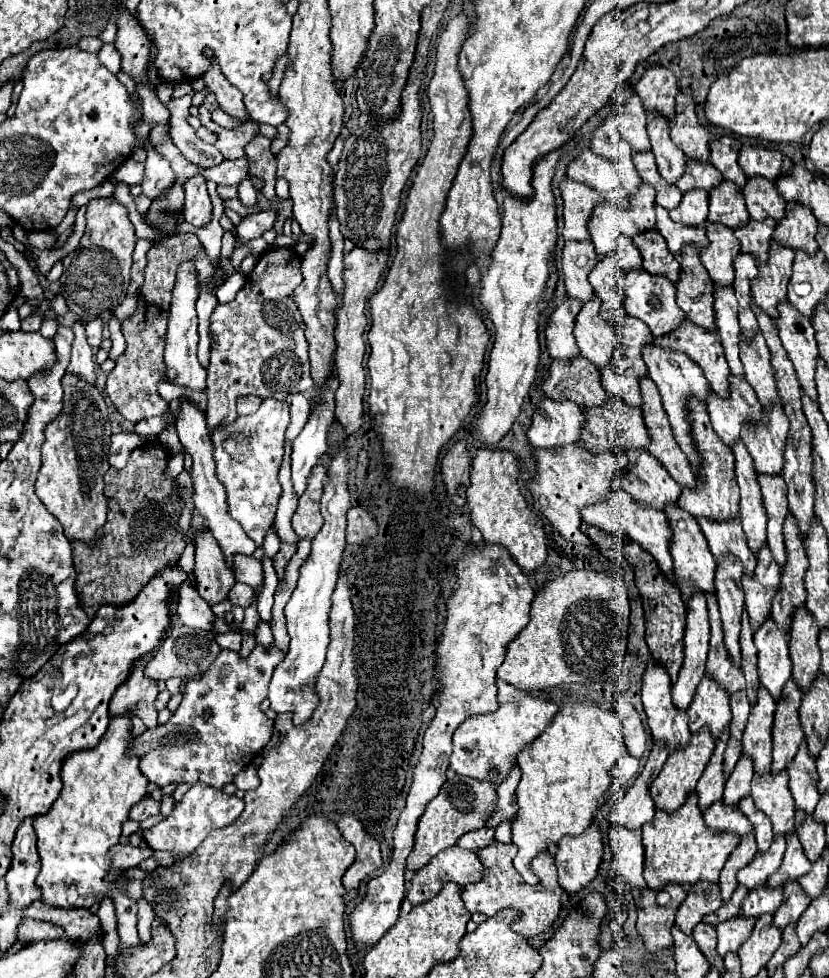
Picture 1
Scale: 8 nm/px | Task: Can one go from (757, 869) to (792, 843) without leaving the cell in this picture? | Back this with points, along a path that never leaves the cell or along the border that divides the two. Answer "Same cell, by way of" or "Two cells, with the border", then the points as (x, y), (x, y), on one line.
Two cells, with the border (766, 886), (767, 879), (770, 879), (770, 876), (774, 875), (775, 871), (779, 870), (779, 867), (783, 862), (783, 857), (786, 849), (786, 838)

